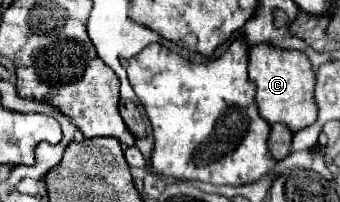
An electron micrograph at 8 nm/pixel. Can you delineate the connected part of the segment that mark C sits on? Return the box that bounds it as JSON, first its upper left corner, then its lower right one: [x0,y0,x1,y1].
[250,45,316,131]

